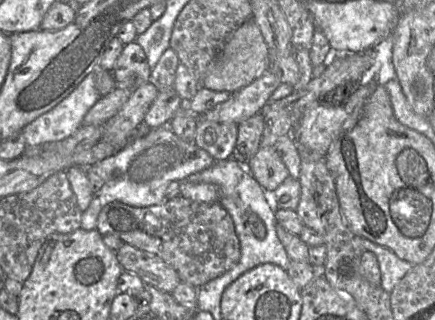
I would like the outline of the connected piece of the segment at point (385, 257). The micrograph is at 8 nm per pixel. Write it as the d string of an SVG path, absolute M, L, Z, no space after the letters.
M360 238L360 245L377 257L381 273L381 287L391 293L398 282L411 270L413 264L400 259L390 249L368 239Z

